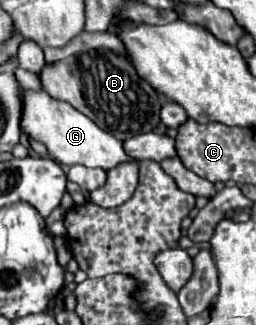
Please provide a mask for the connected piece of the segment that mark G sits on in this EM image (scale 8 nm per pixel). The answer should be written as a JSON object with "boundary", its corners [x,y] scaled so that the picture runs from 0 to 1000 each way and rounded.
{"boundary":[[[94,280],[94,335],[86,335],[86,403],[125,428],[164,434],[195,483],[242,508],[328,508],[391,514],[406,526],[445,520],[477,495],[523,495],[484,465],[484,440],[445,415],[398,403],[359,366],[297,342],[281,323],[203,305],[180,280]]]}

